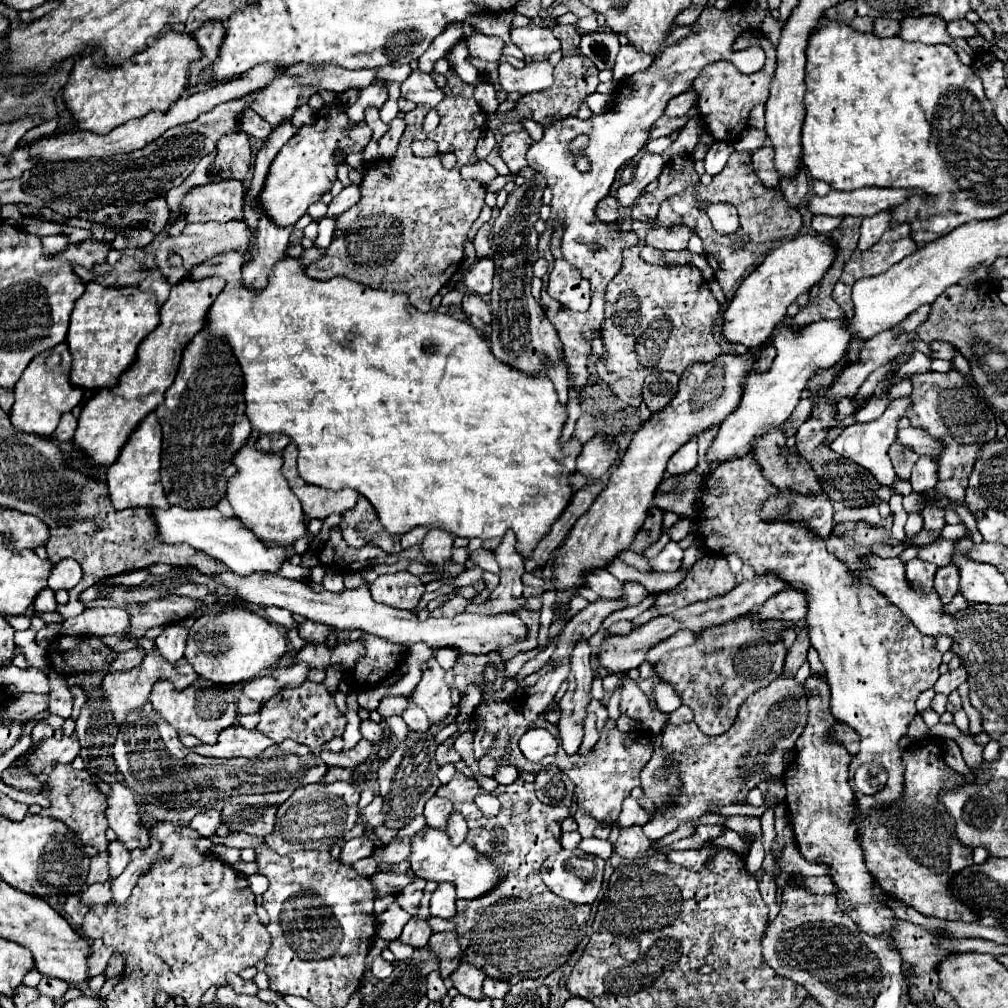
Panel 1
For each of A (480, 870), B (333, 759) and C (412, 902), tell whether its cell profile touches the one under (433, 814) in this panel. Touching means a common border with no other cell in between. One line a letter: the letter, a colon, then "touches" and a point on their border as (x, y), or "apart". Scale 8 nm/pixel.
A: touches (435, 828)
B: apart
C: apart

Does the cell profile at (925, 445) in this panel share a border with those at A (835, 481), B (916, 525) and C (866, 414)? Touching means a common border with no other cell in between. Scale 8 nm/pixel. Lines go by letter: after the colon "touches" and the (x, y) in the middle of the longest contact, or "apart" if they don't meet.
A: apart
B: apart
C: apart

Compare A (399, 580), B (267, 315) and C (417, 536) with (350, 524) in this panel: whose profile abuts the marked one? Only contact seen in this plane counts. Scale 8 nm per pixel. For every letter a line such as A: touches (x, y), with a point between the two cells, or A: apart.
A: apart
B: touches (378, 517)
C: touches (400, 543)

